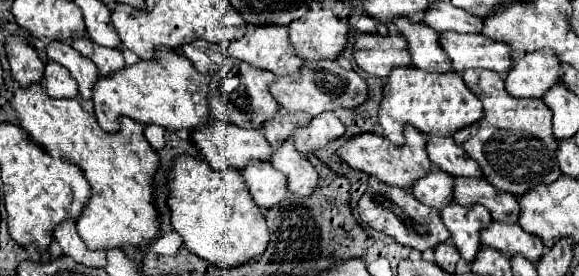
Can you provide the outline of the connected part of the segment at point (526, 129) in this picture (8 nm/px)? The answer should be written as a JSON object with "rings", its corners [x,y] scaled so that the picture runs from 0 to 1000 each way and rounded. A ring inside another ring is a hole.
{"rings":[[[803,254],[800,290],[834,370],[834,428],[789,471],[786,514],[813,565],[834,638],[858,681],[889,710],[910,696],[931,659],[955,659],[969,616],[959,587],[959,493],[952,471],[952,399],[931,355],[886,355],[876,341],[869,283],[848,254]],[[955,587],[955,601],[952,601]]]}

